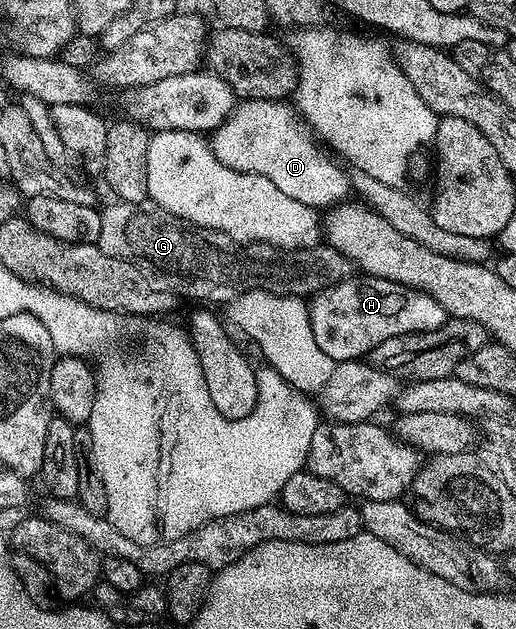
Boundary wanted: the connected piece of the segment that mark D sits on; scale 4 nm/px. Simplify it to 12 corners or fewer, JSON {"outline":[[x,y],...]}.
{"outline":[[241,100],[211,134],[226,167],[317,211],[349,174],[284,101]]}

